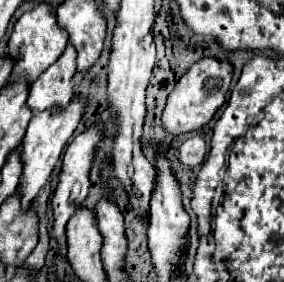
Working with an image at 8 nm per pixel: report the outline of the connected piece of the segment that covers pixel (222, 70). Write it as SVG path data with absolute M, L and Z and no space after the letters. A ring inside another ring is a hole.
M214 56L202 58L198 60L174 86L166 110L162 114L162 122L164 122L164 130L170 134L186 134L192 130L202 128L204 124L208 124L212 120L212 116L216 114L216 110L224 104L226 100L226 92L230 88L232 82L232 64L228 60L218 60Z

